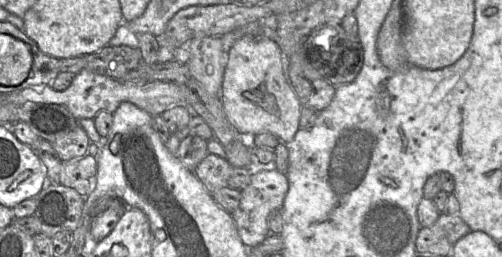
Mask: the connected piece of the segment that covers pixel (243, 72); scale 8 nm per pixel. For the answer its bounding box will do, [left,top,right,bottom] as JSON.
[220,36,302,144]

